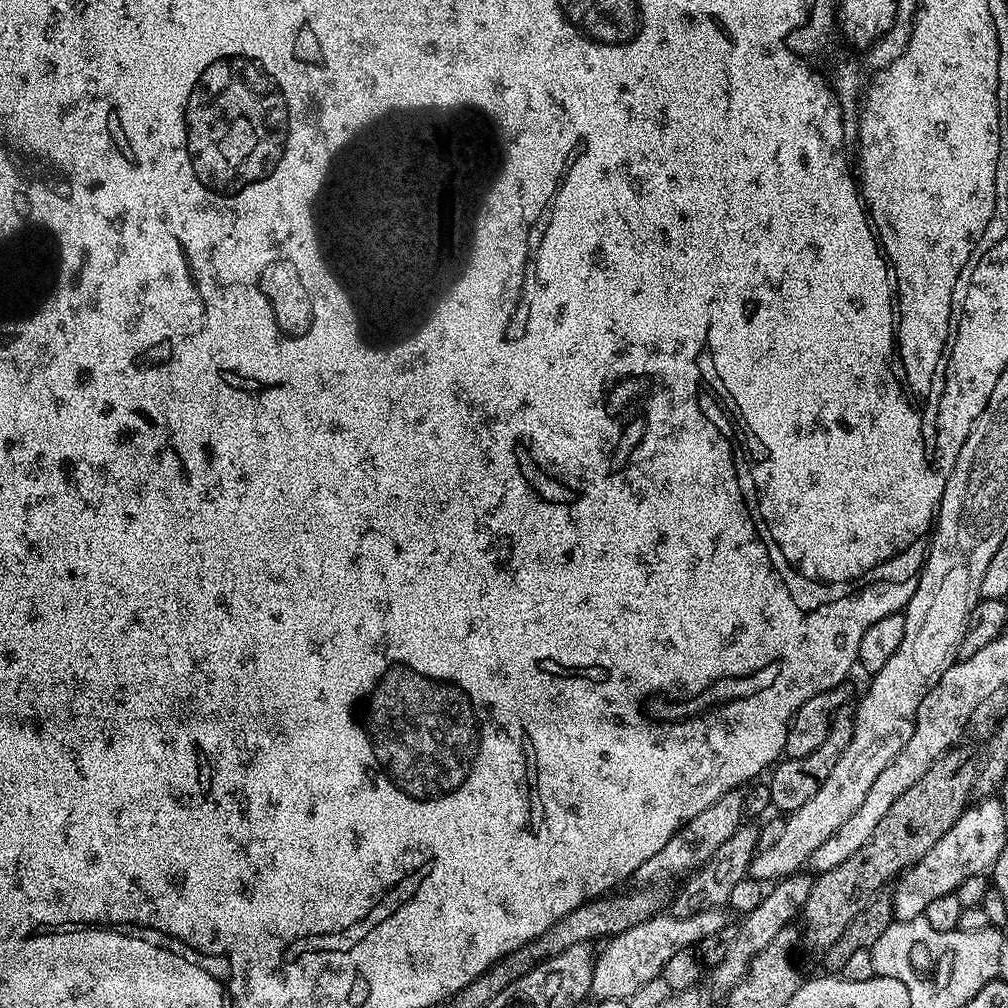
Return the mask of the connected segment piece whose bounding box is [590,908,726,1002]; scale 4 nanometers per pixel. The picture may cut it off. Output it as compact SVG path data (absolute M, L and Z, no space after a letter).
M703 908L693 916L661 914L611 937L595 957L591 995L597 1000L628 1001L638 986L646 986L646 982L657 979L663 973L666 962L670 962L670 957L678 954L678 950L699 945L706 934L718 934L723 930L726 926L724 914L718 908Z

